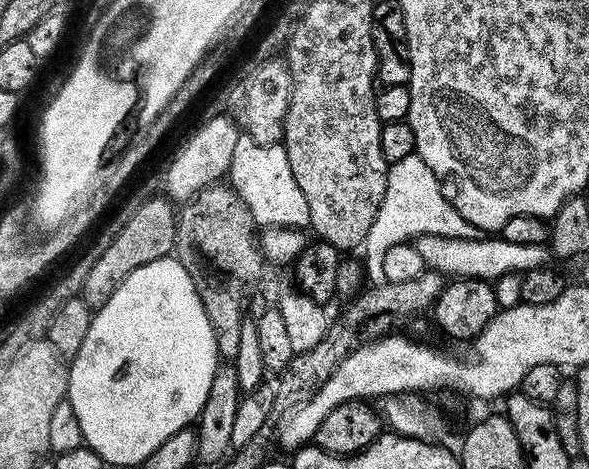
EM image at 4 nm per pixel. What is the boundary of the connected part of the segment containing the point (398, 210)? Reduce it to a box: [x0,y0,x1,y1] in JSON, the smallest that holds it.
[364,153,484,285]

